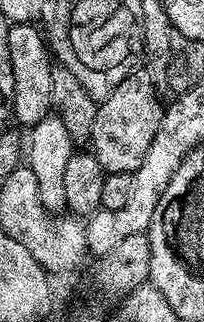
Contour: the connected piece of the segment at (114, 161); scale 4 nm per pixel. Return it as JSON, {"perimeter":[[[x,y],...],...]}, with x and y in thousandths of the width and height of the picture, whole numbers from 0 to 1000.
{"perimeter":[[[681,205],[480,323],[471,366],[451,379],[451,416],[431,447],[461,488],[510,516],[525,540],[544,534],[647,534],[706,503],[706,478],[725,478],[725,453],[745,453],[745,429],[765,429],[765,404],[784,404],[784,379],[804,345],[799,314],[775,314],[779,276],[711,208]]]}

